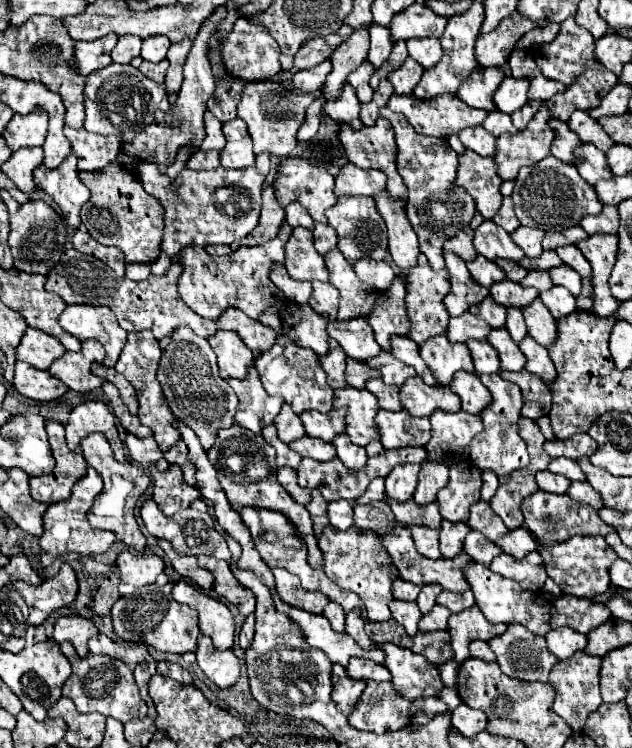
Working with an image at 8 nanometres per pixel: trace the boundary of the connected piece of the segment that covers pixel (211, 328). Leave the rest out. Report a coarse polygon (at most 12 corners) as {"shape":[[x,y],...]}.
{"shape":[[98,258],[56,266],[46,290],[66,304],[110,306],[126,332],[160,340],[180,324],[210,338],[218,326],[164,278],[118,278]]}

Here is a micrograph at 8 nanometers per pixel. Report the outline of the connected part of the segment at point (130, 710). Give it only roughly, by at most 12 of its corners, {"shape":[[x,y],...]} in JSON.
{"shape":[[110,656],[80,658],[62,688],[82,714],[146,718],[134,674]]}

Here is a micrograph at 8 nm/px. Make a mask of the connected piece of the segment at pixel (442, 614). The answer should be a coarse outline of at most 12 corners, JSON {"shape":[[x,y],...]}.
{"shape":[[436,604],[418,622],[422,632],[446,630],[452,612]]}

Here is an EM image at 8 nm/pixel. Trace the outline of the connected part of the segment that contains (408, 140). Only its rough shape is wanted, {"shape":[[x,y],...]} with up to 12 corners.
{"shape":[[390,108],[408,220],[420,252],[444,268],[442,244],[476,214],[456,184],[446,138],[420,136]]}

